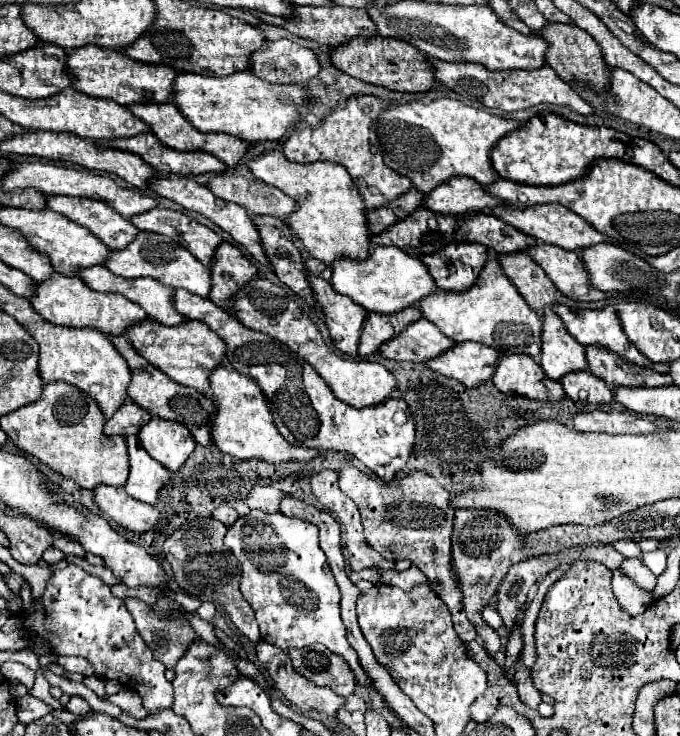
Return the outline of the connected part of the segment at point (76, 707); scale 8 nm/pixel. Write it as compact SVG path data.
M71 696L71 700L69 700L69 704L65 706L71 714L75 714L75 716L81 716L81 714L85 714L87 710L91 710L91 706L83 700L83 698L79 698L79 696Z

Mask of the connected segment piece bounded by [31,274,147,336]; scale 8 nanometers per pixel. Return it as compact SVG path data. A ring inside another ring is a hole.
M53 274L49 282L37 284L37 292L35 298L31 298L31 304L51 324L61 324L69 328L91 328L107 336L125 336L125 332L133 328L133 324L147 320L145 310L131 300L125 300L121 294L95 292L79 278L69 278L61 274Z

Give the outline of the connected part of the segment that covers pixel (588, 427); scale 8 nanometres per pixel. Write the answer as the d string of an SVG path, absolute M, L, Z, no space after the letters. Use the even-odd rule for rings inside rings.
M593 410L587 414L577 414L571 420L577 432L605 432L605 434L651 434L657 426L643 416L629 412L603 412Z

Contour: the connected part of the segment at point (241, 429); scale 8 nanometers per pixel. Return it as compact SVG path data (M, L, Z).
M217 366L211 374L211 388L213 398L217 404L217 416L213 422L213 442L221 452L227 452L229 456L235 456L239 460L263 460L269 464L281 464L281 462L309 462L315 456L319 456L319 450L309 448L297 448L291 446L277 430L271 410L265 402L265 394L261 394L261 388L253 378L245 378L245 374L237 374L231 366Z

